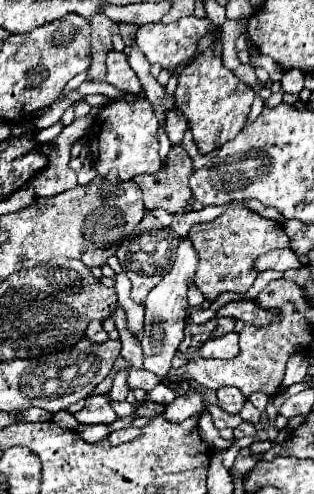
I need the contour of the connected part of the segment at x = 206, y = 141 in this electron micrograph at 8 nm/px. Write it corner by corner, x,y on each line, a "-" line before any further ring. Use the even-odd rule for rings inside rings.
182,17
170,25
150,23
138,27
136,41
150,63
156,63
168,71
176,71
176,67
182,65
178,87
174,93
174,105
188,119
192,137
202,155
214,151
242,131
250,113
250,105
254,101
254,91
246,83
238,81
234,73
222,65
222,43
218,25
212,25
206,17
-
204,35
214,35
214,39
206,51
198,53
196,47

